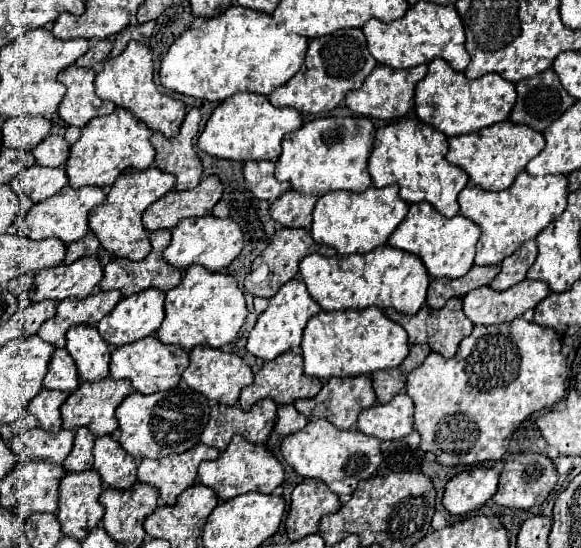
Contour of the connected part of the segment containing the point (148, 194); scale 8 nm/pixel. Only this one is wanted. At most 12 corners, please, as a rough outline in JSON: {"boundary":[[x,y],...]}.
{"boundary":[[147,168],[121,174],[89,228],[115,258],[151,252],[143,212],[175,184]]}

